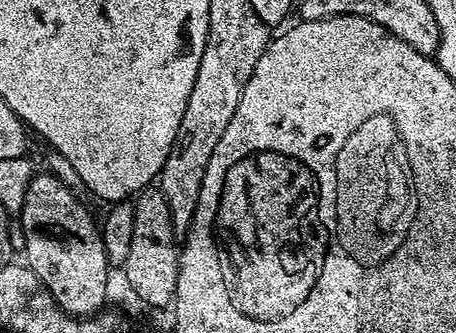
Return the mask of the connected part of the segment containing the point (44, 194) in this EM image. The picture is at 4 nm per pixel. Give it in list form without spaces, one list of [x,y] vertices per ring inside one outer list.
[[[35,174],[31,179],[31,184],[28,187],[25,194],[23,209],[21,211],[21,223],[23,225],[23,233],[25,234],[25,246],[22,251],[27,255],[25,257],[25,263],[27,267],[33,270],[36,281],[42,287],[46,288],[47,293],[59,303],[61,310],[65,310],[68,316],[94,316],[104,307],[103,304],[107,300],[107,271],[109,271],[109,265],[107,263],[107,255],[103,249],[103,237],[101,235],[100,225],[97,220],[91,217],[91,212],[82,204],[82,199],[77,198],[76,194],[71,192],[70,189],[60,181],[57,177],[50,174]]]

